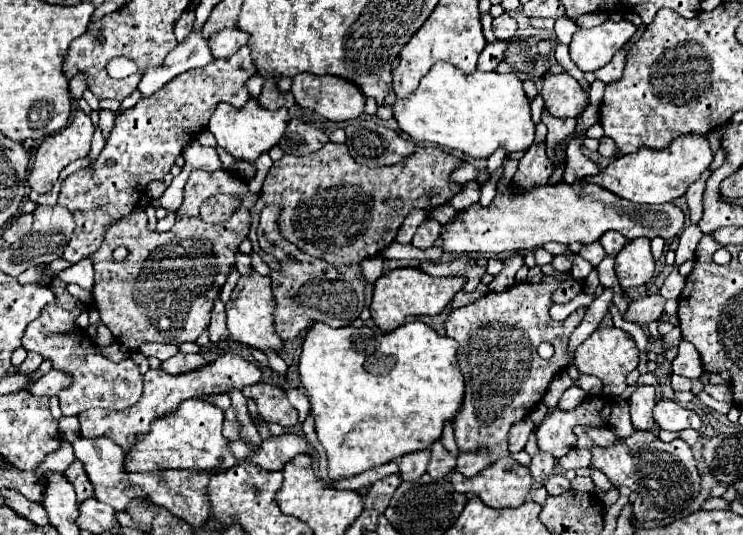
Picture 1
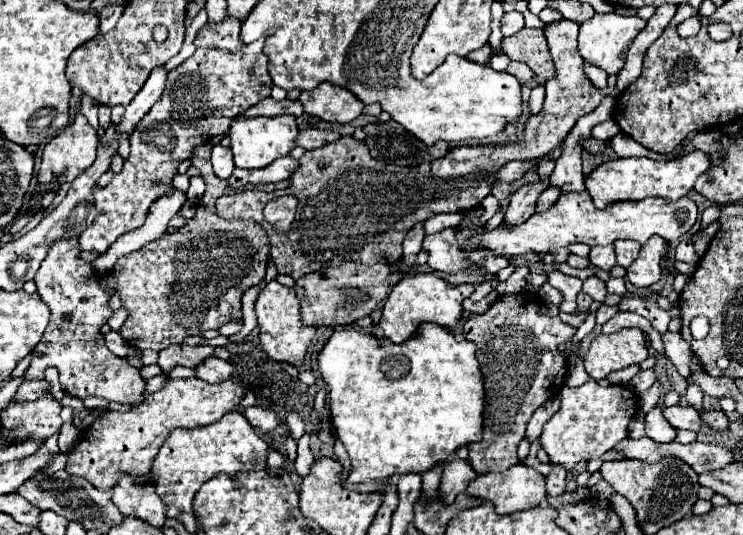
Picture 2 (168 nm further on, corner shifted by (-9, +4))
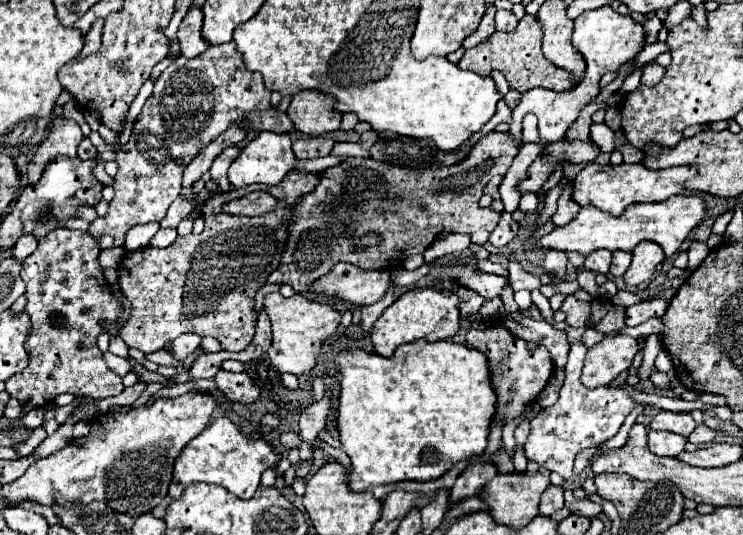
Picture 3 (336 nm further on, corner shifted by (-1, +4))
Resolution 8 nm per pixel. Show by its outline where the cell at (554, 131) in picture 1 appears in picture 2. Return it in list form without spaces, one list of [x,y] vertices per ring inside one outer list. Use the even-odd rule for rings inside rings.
[[[606,99],[602,103],[602,107],[598,107],[598,111],[592,111],[592,113],[580,117],[578,123],[574,125],[574,129],[564,139],[564,151],[562,151],[560,159],[556,161],[556,167],[550,175],[550,185],[558,187],[562,191],[562,195],[572,193],[572,191],[584,191],[580,141],[590,137],[594,125],[608,121],[612,117],[614,103],[616,103],[614,99]]]

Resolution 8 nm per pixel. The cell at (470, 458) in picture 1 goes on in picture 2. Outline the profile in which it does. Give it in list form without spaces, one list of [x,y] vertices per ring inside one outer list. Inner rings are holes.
[[[450,459],[446,465],[444,465],[444,471],[442,471],[442,481],[440,481],[440,495],[442,495],[442,501],[446,503],[454,503],[456,495],[458,493],[464,493],[468,483],[476,479],[476,473],[474,469],[470,469],[470,463],[464,461],[464,459]]]

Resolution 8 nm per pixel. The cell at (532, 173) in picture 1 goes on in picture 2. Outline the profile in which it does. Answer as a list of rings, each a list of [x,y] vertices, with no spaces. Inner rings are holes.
[[[548,179],[538,181],[538,183],[534,183],[534,185],[528,185],[528,187],[520,187],[516,193],[512,193],[510,205],[506,207],[504,223],[506,223],[506,225],[518,225],[518,223],[526,221],[530,215],[534,215],[536,199],[540,197],[540,193],[542,193],[546,187],[548,187]]]

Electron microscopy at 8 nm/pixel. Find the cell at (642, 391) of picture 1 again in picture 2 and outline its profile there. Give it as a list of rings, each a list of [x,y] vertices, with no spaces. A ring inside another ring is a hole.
[[[654,407],[646,415],[646,437],[650,437],[656,443],[670,443],[676,439],[676,429],[670,427],[670,423],[666,423],[660,407]]]

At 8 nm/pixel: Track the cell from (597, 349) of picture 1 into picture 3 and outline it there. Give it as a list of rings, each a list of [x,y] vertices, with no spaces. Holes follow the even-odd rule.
[[[610,333],[600,343],[588,349],[582,369],[582,383],[586,387],[602,387],[612,383],[622,371],[632,367],[632,359],[638,353],[634,337]]]

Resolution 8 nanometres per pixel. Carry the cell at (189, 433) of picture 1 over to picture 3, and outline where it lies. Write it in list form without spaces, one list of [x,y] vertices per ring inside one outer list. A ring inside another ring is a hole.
[[[218,417],[200,435],[196,435],[196,439],[192,439],[176,457],[168,495],[172,499],[178,499],[190,483],[206,481],[228,489],[240,499],[250,499],[260,485],[262,471],[274,465],[276,465],[276,457],[268,441],[264,439],[254,441],[248,435],[244,435],[228,417]]]

